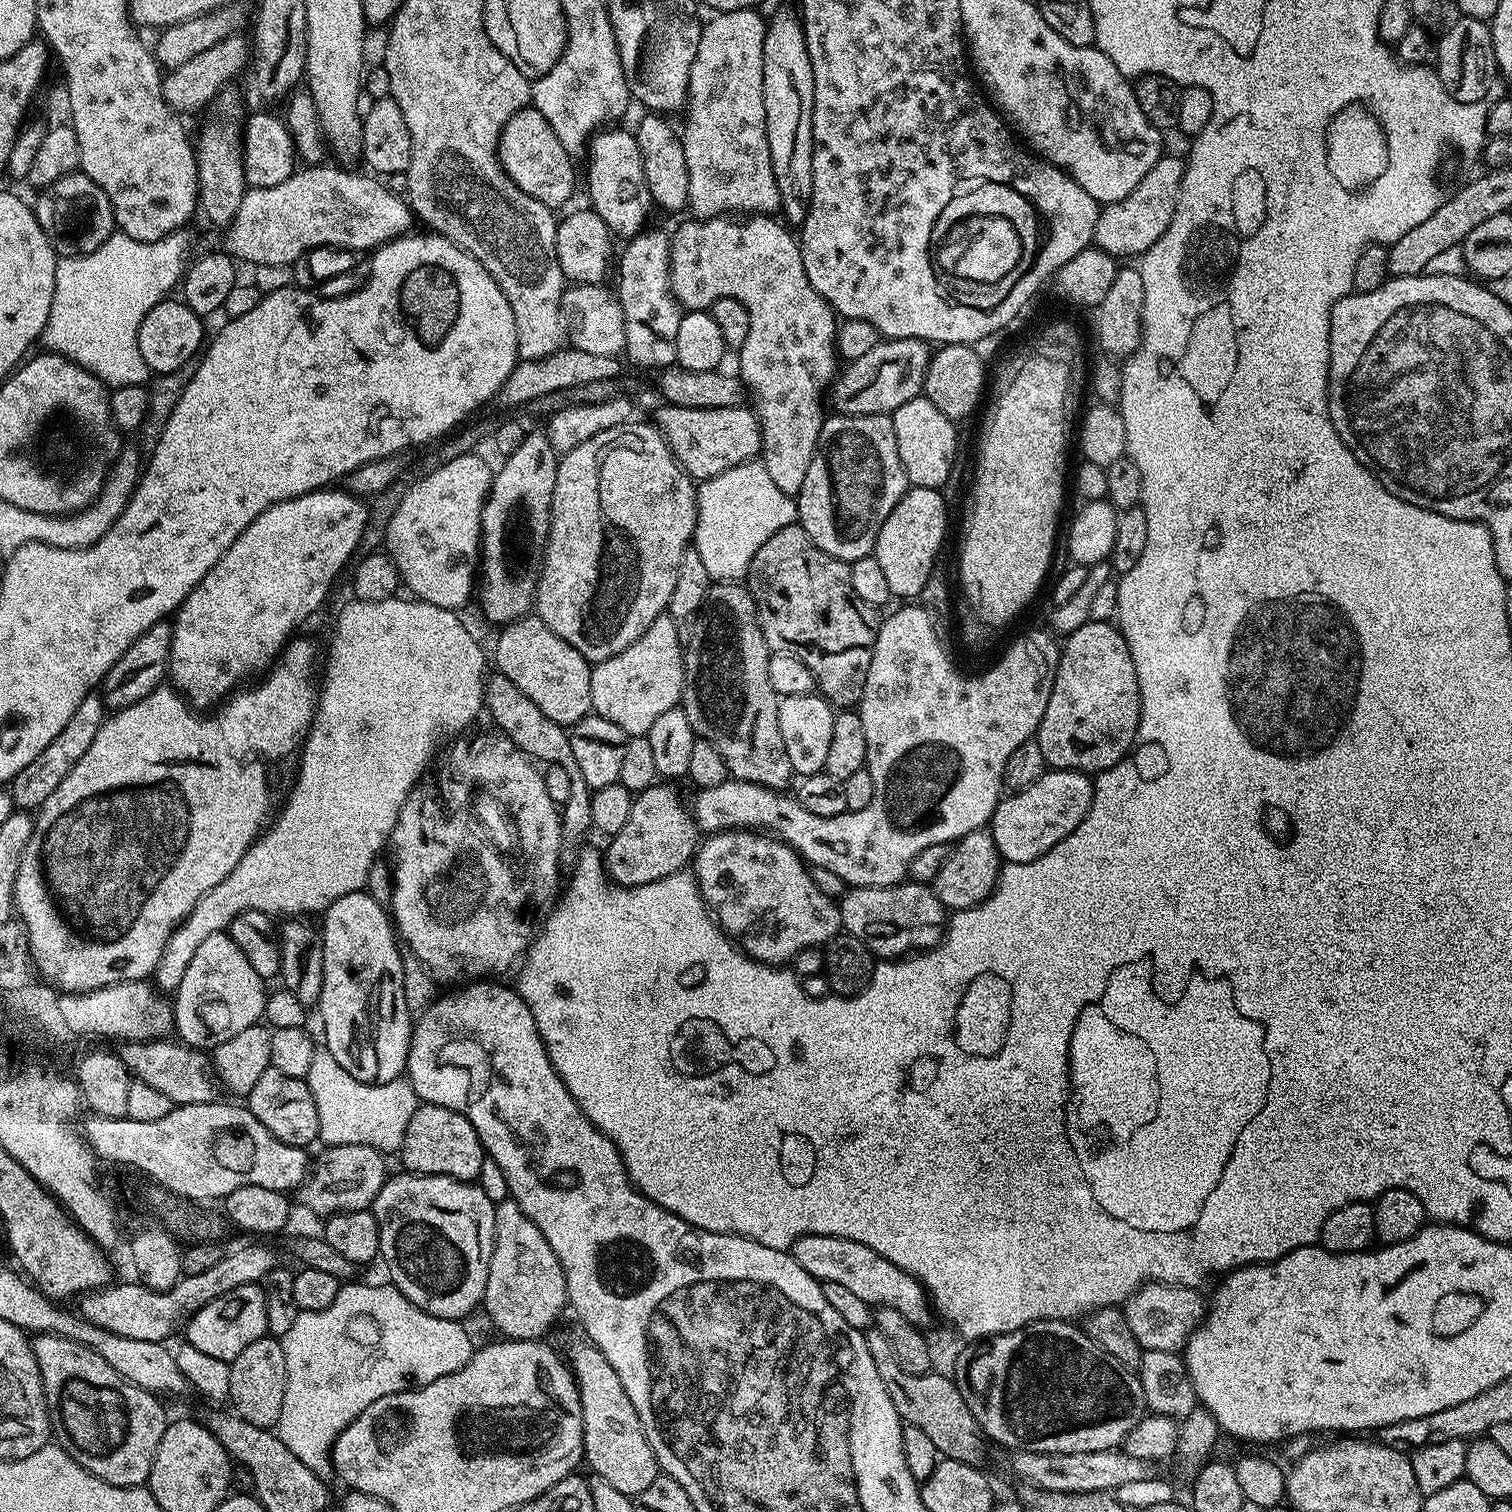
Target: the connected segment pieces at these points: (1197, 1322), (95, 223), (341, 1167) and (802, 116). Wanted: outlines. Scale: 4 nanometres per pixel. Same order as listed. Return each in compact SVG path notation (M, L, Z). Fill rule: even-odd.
M1149 1282L1128 1297L1122 1311L1143 1351L1180 1352L1187 1345L1192 1333L1204 1323L1206 1317L1206 1300L1198 1293L1196 1288Z
M79 170L68 176L58 178L58 182L52 185L47 194L37 196L40 197L37 198L36 204L34 200L34 211L42 230L47 232L48 240L55 248L57 257L88 255L102 246L114 233L116 219L112 216L112 207L106 198L106 194L102 194L102 190L97 184L90 182L90 178Z
M334 1144L323 1149L325 1152L320 1157L315 1157L311 1165L308 1179L299 1189L298 1195L304 1199L304 1204L312 1212L317 1212L320 1218L327 1218L333 1212L362 1212L371 1209L376 1201L378 1190L382 1190L386 1179L384 1172L385 1157L374 1146L365 1144Z
M780 8L773 14L772 20L767 21L762 42L762 102L766 106L766 138L770 142L770 158L774 166L774 178L778 182L778 194L780 195L779 211L784 212L783 219L789 225L799 226L803 224L808 213L808 203L812 197L812 111L814 110L814 70L810 66L810 54L806 50L806 38L804 37L803 23L795 11L788 8Z

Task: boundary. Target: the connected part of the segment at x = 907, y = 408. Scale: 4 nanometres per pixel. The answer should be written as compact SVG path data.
M923 394L915 396L910 402L902 402L902 406L898 406L898 410L890 415L894 438L898 442L898 458L908 476L909 485L914 488L943 489L956 464L957 425Z

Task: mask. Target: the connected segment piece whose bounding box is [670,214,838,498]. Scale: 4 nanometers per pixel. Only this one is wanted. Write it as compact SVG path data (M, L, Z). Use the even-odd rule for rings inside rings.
M768 214L749 215L741 219L744 220L741 224L735 224L732 221L735 219L732 218L687 219L670 236L672 293L684 310L711 309L718 298L738 298L738 302L746 306L750 314L750 338L746 349L748 364L741 366L738 376L746 385L747 391L756 395L754 411L760 421L762 463L770 478L778 485L778 490L795 498L800 495L802 482L806 482L806 470L810 470L810 458L814 458L818 434L826 419L826 411L820 405L820 399L826 396L826 389L838 372L837 313L816 293L814 286L810 286L797 237L793 233L791 236L787 232L789 229L779 219L772 220L776 218ZM772 308L774 312L784 312L784 316L790 316L792 312L792 326L788 326L790 336L764 336L764 314L772 314Z

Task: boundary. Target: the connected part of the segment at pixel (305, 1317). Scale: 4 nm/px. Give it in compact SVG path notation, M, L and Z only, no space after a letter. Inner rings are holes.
M348 1282L341 1286L338 1298L334 1298L326 1310L297 1311L294 1326L290 1326L280 1340L286 1354L286 1398L282 1398L278 1435L290 1454L294 1454L302 1466L310 1466L314 1475L325 1482L334 1476L332 1445L366 1406L378 1402L378 1398L410 1392L446 1374L454 1374L454 1370L466 1366L474 1351L474 1343L461 1321L438 1318L422 1311L391 1283L360 1283Z

